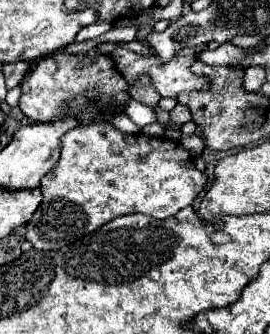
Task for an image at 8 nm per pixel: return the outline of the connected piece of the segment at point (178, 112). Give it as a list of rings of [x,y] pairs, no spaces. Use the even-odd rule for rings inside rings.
[[[177,104],[173,110],[171,110],[171,124],[173,126],[181,126],[185,124],[187,120],[191,120],[191,110],[183,104]]]

